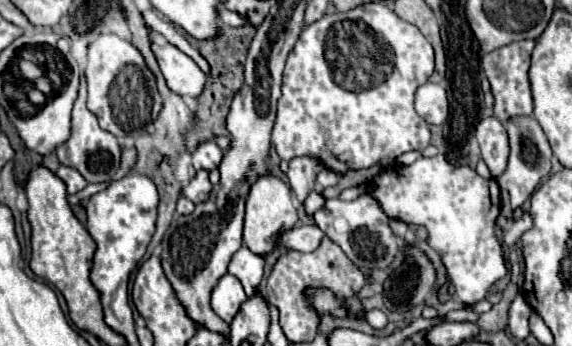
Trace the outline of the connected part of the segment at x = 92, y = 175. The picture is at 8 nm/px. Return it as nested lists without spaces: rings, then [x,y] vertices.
[[[81,76],[79,96],[77,96],[75,106],[73,106],[71,136],[67,142],[57,146],[55,152],[57,152],[57,158],[63,166],[77,168],[87,182],[105,182],[105,180],[113,178],[113,174],[119,170],[121,148],[119,148],[117,138],[99,126],[97,116],[93,112],[89,112],[89,108],[85,106],[85,100],[87,100],[87,86],[85,86],[85,76]]]

